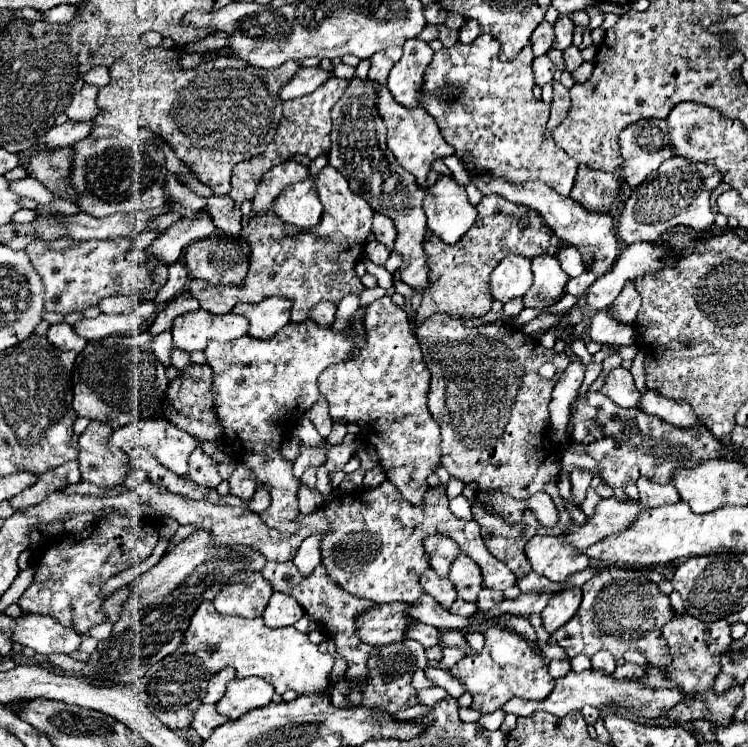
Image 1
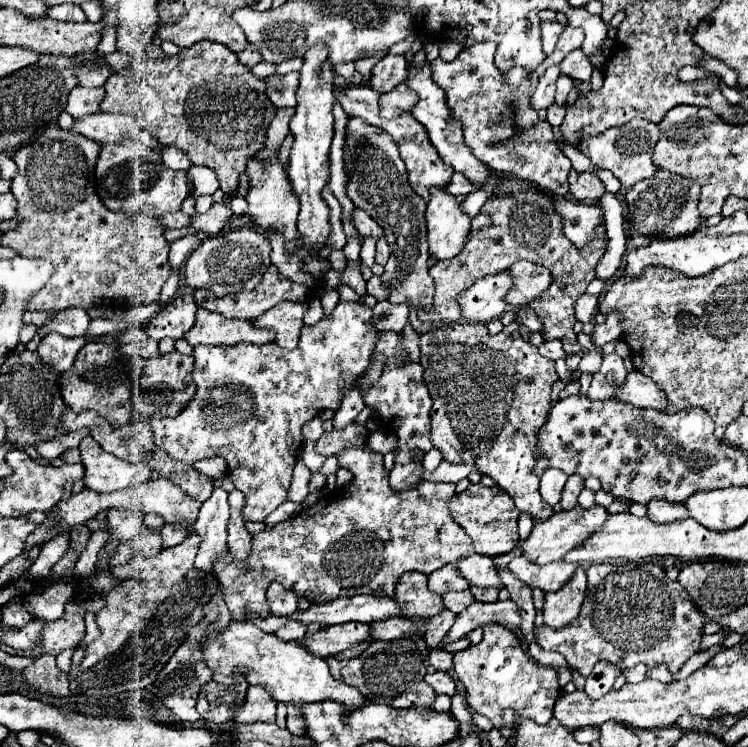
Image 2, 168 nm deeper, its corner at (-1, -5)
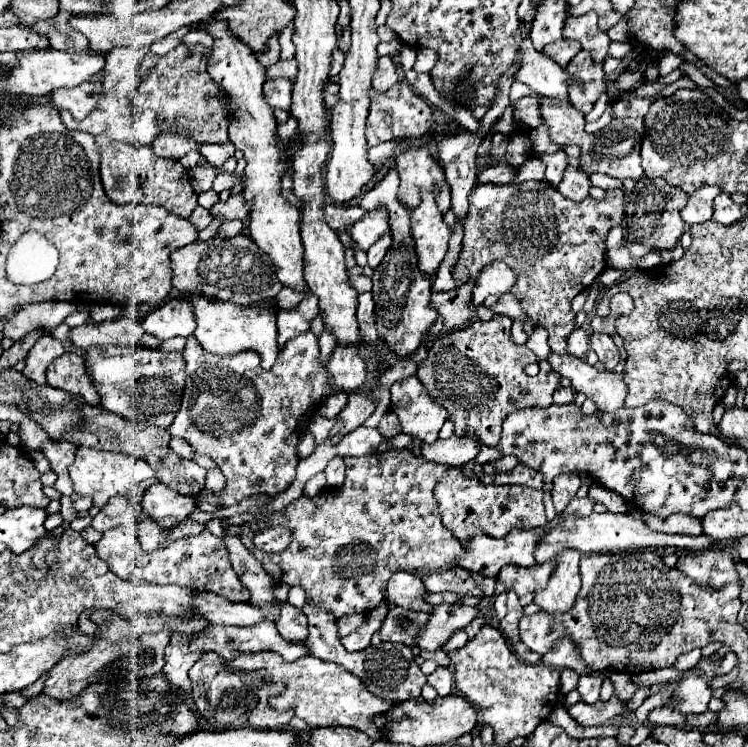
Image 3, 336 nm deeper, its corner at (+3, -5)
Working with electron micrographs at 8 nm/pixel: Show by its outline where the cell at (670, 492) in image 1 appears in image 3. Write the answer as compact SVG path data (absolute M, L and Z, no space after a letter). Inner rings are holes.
M647 515L645 521L651 529L663 531L663 533L679 533L679 535L701 535L703 533L701 521L695 517L687 517L687 515L671 515L667 519Z

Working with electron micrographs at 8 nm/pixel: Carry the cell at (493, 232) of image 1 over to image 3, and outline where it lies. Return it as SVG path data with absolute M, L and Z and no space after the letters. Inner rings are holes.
M523 181L513 185L475 185L469 193L469 215L463 225L463 249L459 261L453 269L453 279L461 281L465 275L477 277L483 265L499 259L505 261L513 271L517 271L517 293L525 313L531 321L543 325L549 333L549 347L555 353L567 353L567 337L577 329L575 313L571 311L571 301L577 293L589 289L593 281L607 267L605 263L605 239L607 233L621 223L623 217L623 189L609 189L603 201L587 197L583 203L565 199L553 185L545 181Z

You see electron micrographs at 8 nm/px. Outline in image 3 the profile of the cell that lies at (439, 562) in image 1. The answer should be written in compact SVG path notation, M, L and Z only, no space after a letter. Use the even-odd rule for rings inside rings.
M443 569L441 573L431 573L423 577L423 583L429 591L451 591L461 597L483 597L479 585L475 585L471 573L467 569Z

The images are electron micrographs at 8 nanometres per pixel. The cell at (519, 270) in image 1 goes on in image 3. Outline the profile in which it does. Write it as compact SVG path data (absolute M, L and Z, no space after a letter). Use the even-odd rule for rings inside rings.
M473 281L453 289L453 291L439 291L431 295L431 307L443 317L443 325L447 331L463 329L467 321L473 319L475 307L467 305L471 299L471 285Z

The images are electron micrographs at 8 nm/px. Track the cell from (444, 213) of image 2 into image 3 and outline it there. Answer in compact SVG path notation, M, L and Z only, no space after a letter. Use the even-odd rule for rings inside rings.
M423 191L421 205L411 211L411 237L415 241L419 271L425 275L437 273L449 249L451 229L445 225L431 191Z

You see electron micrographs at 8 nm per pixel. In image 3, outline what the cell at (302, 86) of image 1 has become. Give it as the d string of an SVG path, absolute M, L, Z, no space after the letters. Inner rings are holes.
M267 79L263 85L263 97L271 107L287 111L292 104L292 88L291 79Z

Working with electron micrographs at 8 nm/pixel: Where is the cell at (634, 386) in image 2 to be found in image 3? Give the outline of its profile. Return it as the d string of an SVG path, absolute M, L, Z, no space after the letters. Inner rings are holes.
M549 353L547 361L561 377L569 377L573 381L575 391L581 391L591 397L599 405L599 411L615 411L623 407L627 391L621 383L621 375L597 371L583 359L571 355Z

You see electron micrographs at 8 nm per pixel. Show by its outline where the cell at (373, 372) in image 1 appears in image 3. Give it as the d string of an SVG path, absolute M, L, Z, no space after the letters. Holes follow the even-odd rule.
M417 377L391 385L391 411L399 417L403 433L419 441L435 441L447 421L447 409L429 395Z

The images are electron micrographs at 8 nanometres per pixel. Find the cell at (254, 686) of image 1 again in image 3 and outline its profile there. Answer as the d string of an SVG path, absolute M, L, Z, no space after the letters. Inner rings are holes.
M267 685L259 689L259 703L249 715L249 725L255 729L283 729L289 719L293 717L293 709L287 711L277 711L269 705L269 697L279 695L285 687L283 685Z

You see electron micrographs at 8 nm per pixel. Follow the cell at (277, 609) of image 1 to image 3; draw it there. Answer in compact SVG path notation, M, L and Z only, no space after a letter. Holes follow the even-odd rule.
M283 603L281 617L275 623L281 637L293 643L305 643L307 639L307 619L303 617L303 611L293 607L291 603Z

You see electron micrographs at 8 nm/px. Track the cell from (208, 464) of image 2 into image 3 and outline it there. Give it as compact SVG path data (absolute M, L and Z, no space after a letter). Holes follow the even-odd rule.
M173 437L171 443L169 443L169 447L171 447L177 455L181 455L181 457L185 457L185 459L191 459L191 455L193 455L191 445L189 445L185 439L181 439L181 437Z

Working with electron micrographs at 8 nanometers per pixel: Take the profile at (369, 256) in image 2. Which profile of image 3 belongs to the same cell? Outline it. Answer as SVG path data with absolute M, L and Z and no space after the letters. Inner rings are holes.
M379 207L379 209L367 211L367 213L351 227L351 235L353 235L353 241L359 245L359 249L361 249L361 251L367 251L387 229L389 229L387 209L385 209L385 207Z

